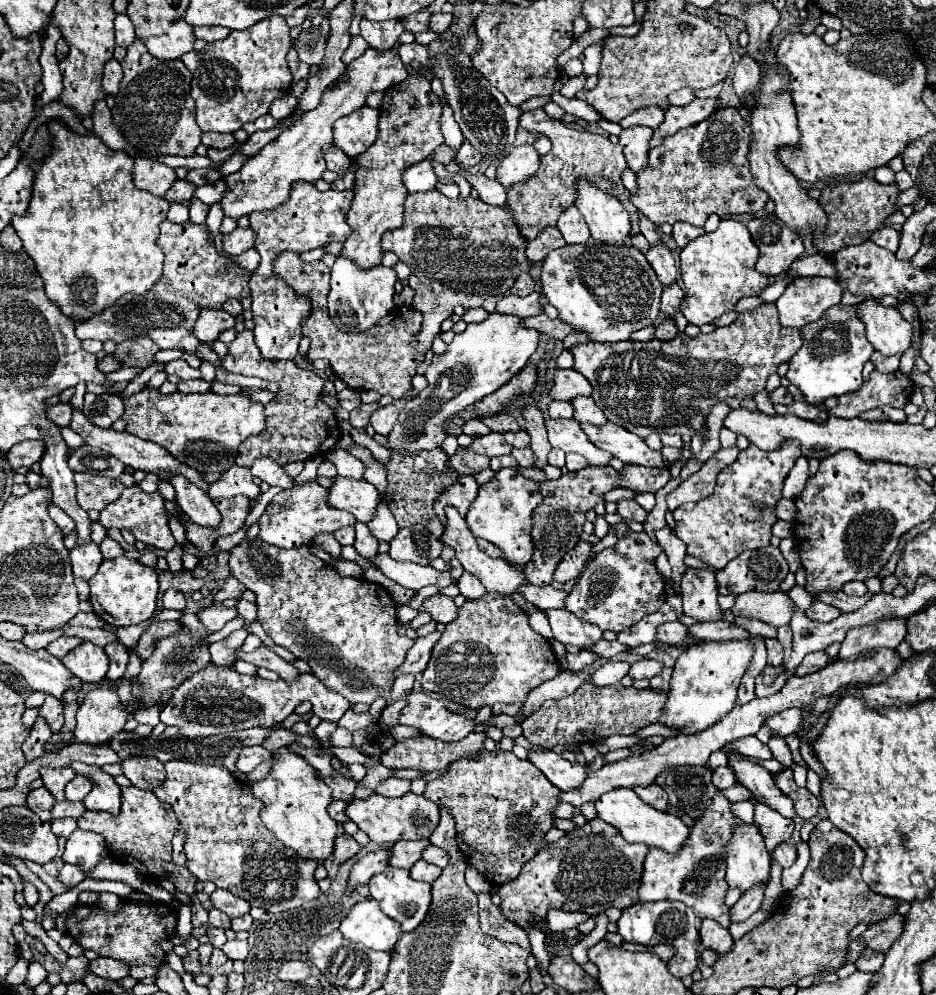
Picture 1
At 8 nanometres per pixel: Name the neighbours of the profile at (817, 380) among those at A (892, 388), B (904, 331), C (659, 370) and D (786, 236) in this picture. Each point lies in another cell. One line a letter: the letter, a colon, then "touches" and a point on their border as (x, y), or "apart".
A: touches (851, 391)
B: touches (864, 329)
C: touches (800, 347)
D: apart

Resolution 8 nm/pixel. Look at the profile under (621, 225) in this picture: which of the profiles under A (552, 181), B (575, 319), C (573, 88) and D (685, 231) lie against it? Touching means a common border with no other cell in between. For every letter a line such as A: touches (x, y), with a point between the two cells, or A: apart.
A: touches (593, 187)
B: touches (611, 244)
C: apart
D: apart

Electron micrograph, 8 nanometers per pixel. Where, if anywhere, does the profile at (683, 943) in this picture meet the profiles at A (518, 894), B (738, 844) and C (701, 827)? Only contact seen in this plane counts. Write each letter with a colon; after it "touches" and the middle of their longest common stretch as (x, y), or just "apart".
A: touches (629, 906)
B: apart
C: touches (671, 900)

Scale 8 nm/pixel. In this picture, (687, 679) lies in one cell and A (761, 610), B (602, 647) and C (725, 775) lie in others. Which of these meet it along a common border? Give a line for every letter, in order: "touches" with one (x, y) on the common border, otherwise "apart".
A: apart
B: apart
C: apart

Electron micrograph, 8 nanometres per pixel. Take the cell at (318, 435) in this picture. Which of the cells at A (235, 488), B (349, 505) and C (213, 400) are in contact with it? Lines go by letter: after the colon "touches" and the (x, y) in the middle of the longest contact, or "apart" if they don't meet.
A: touches (242, 465)
B: apart
C: touches (252, 435)

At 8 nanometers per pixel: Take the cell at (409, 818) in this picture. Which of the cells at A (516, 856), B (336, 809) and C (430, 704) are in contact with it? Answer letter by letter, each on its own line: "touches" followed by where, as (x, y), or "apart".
A: touches (431, 801)
B: touches (344, 811)
C: apart

